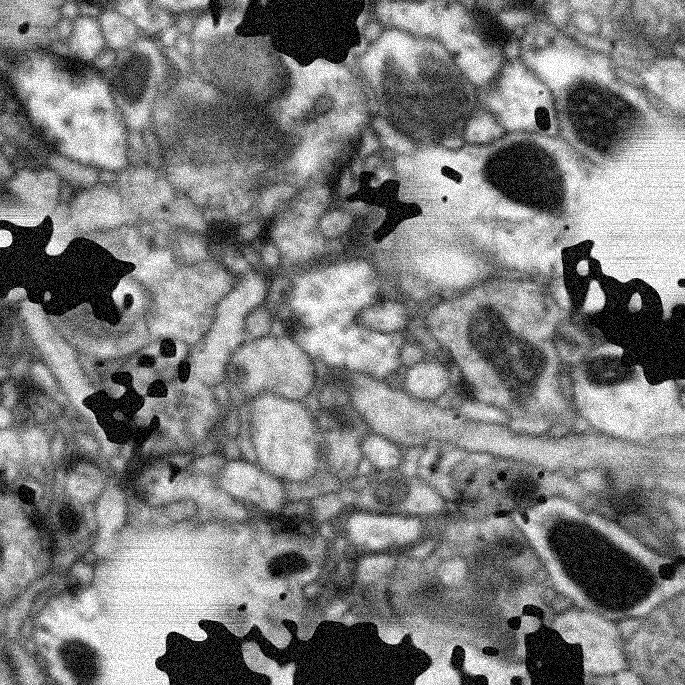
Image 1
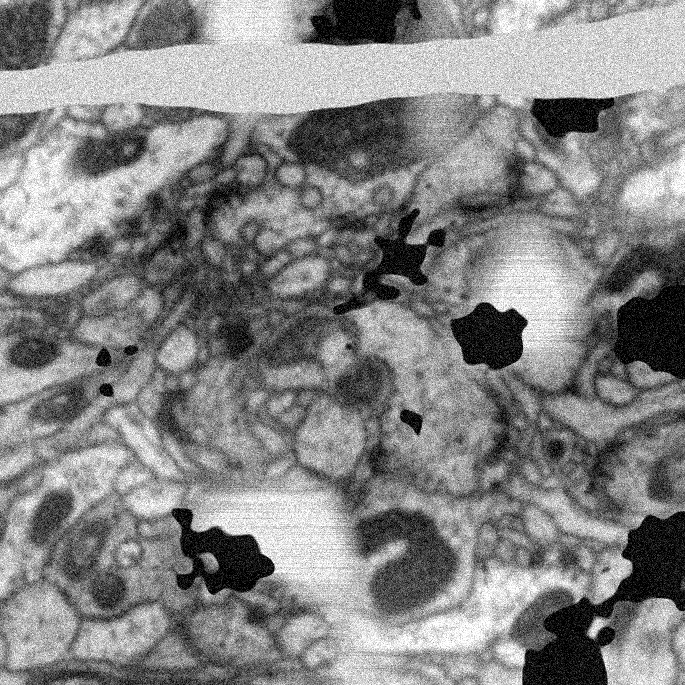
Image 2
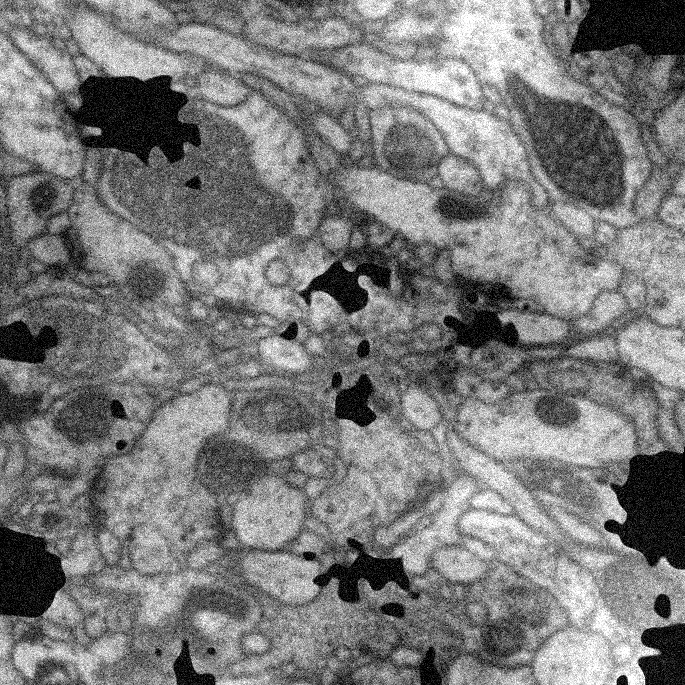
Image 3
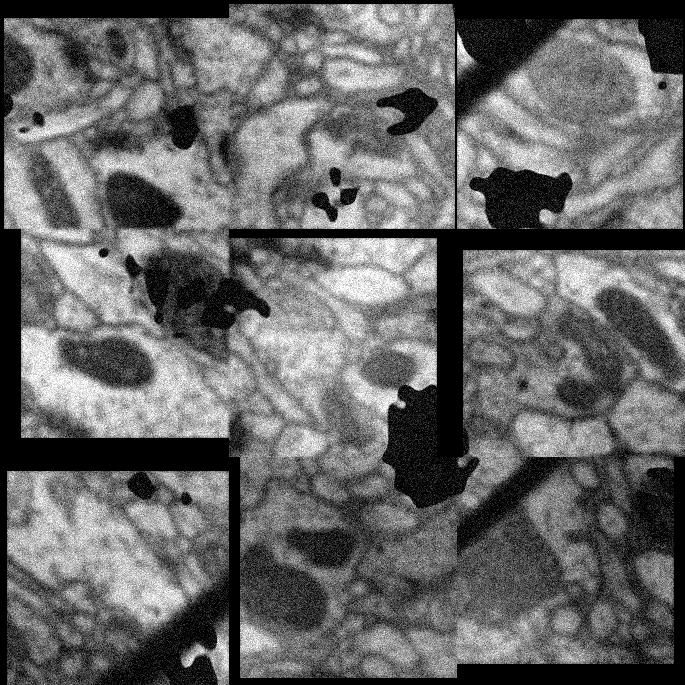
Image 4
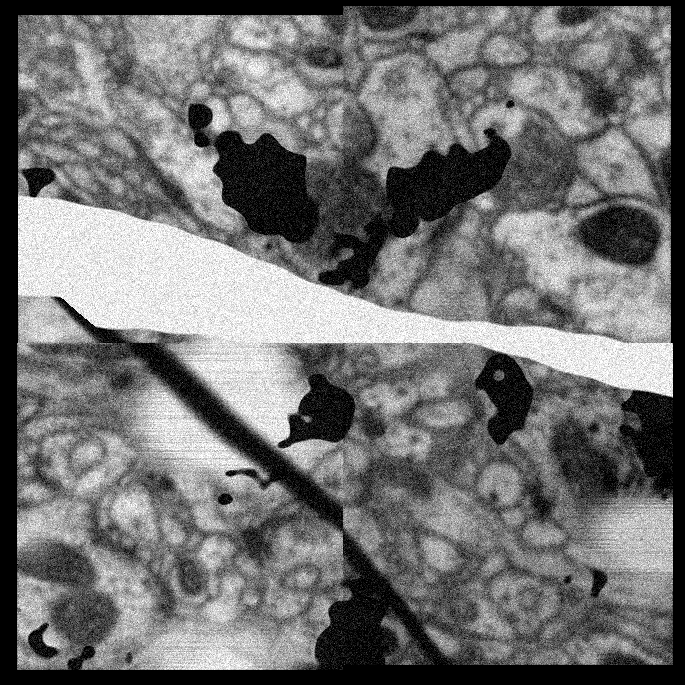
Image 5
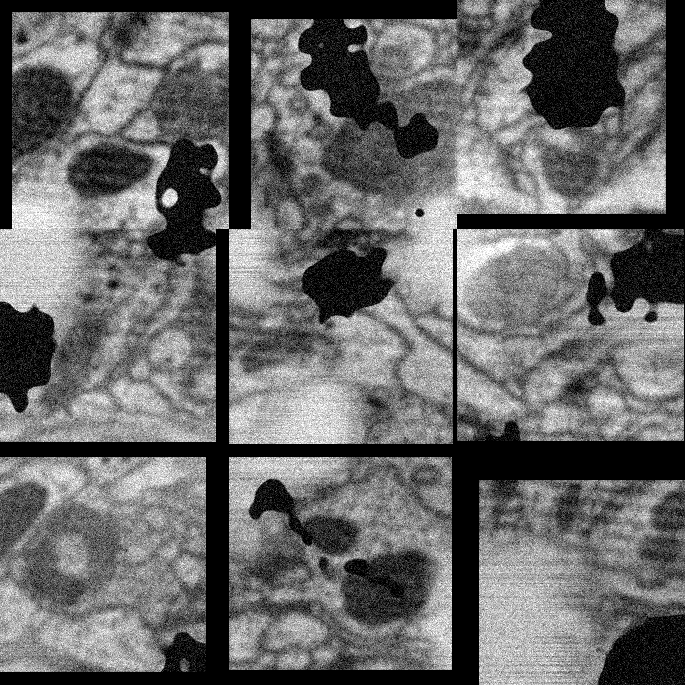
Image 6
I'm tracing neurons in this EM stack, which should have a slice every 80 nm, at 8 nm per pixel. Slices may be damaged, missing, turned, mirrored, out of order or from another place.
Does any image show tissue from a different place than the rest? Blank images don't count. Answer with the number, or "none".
none

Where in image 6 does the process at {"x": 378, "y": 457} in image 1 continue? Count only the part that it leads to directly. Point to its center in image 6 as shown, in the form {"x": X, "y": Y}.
{"x": 239, "y": 416}

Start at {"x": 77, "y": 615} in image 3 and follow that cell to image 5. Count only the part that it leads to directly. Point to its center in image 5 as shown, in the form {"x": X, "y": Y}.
{"x": 222, "y": 611}

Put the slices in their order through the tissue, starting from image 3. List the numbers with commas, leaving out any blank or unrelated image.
3, 2, 4, 6, 5, 1

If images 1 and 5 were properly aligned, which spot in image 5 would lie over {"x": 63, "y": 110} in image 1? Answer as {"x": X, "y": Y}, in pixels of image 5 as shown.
{"x": 195, "y": 175}

